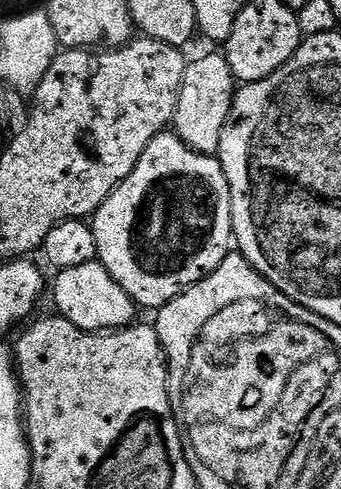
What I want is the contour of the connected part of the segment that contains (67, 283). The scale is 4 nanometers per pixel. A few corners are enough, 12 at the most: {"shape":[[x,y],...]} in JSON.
{"shape":[[99,260],[51,282],[56,313],[90,332],[124,330],[139,313]]}

